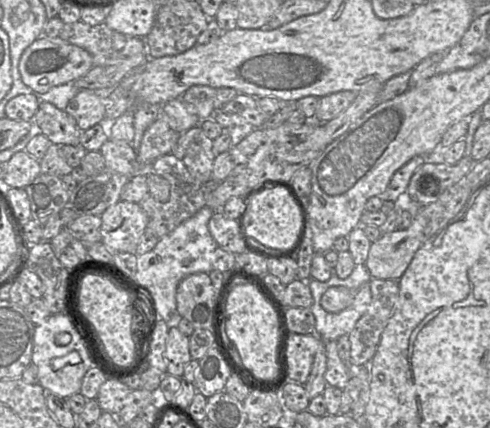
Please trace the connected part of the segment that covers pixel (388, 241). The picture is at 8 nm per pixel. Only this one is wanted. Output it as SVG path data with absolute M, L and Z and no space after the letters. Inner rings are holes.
M417 212L410 226L382 234L371 243L365 266L372 278L399 280L423 244L425 217Z

